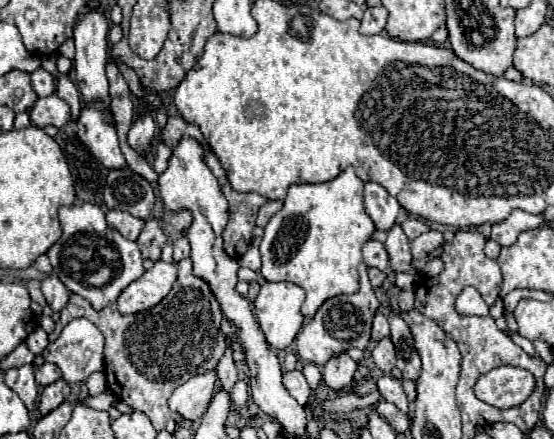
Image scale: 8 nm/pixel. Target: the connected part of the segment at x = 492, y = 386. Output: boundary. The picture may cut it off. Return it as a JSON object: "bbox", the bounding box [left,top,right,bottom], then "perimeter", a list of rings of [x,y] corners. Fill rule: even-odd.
{"bbox":[474,366,534,410],"perimeter":[[[500,366],[478,378],[474,394],[478,400],[498,408],[510,410],[520,406],[534,390],[534,376],[518,366]]]}

